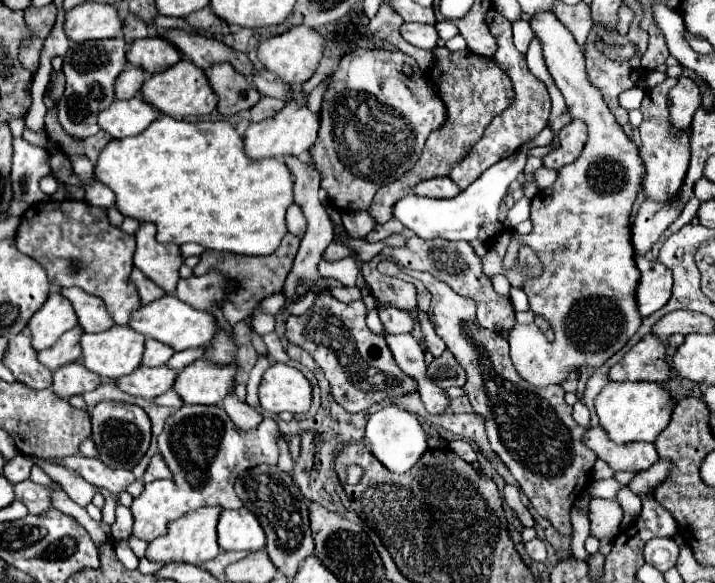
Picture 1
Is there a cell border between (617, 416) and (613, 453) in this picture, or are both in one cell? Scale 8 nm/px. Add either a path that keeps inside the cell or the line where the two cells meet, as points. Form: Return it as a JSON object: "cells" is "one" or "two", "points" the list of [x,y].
{"cells":"two","points":[[600,427],[603,427],[604,431],[607,431],[608,439],[614,440],[616,443],[619,444],[640,442],[655,443]]}

